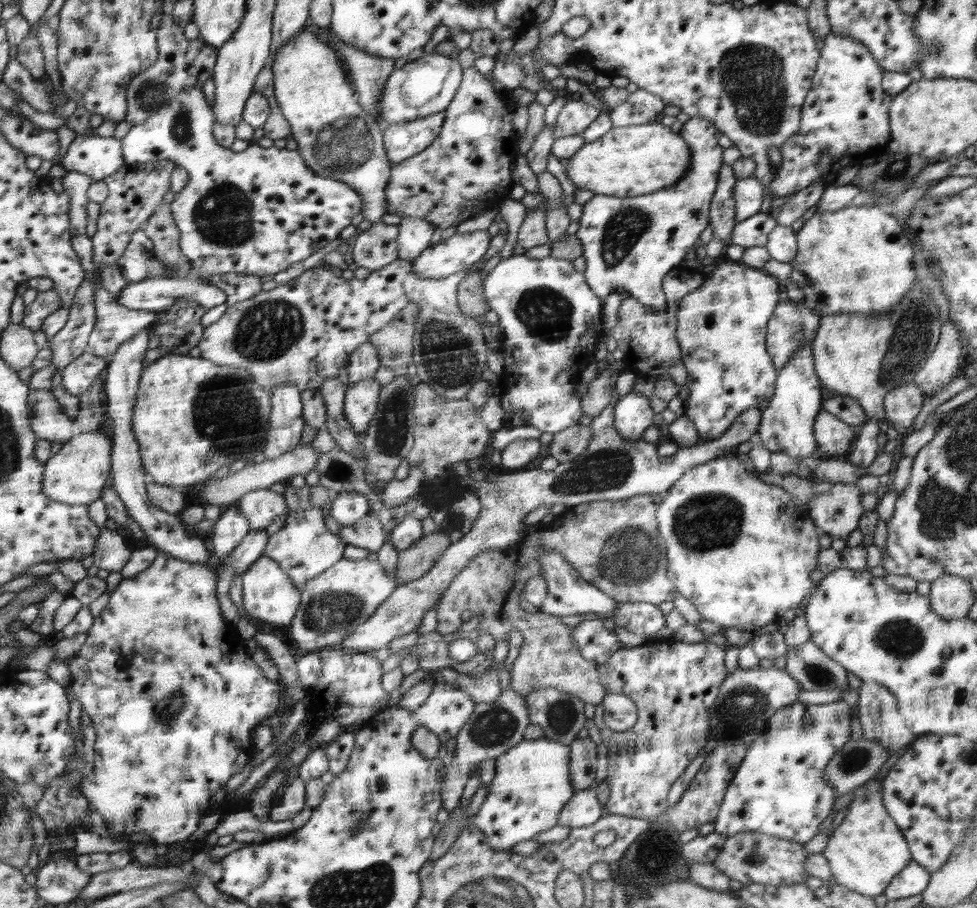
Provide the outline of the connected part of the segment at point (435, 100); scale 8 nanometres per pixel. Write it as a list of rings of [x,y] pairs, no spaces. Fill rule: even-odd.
[[[435,52],[424,53],[418,60],[408,61],[400,69],[394,69],[380,100],[377,116],[378,120],[382,118],[381,125],[404,123],[444,111],[460,86],[463,71],[456,59]]]

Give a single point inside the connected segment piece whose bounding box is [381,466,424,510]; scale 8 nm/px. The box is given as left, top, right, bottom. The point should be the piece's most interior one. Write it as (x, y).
(395, 493)

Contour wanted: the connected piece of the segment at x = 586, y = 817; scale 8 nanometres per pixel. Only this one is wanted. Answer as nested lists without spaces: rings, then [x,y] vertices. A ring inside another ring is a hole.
[[[595,787],[578,790],[573,798],[566,803],[559,812],[559,825],[569,826],[571,829],[590,826],[604,815],[603,806],[598,802]]]

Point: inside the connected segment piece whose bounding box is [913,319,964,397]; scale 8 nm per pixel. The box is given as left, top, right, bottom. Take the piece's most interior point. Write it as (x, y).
(940, 369)

